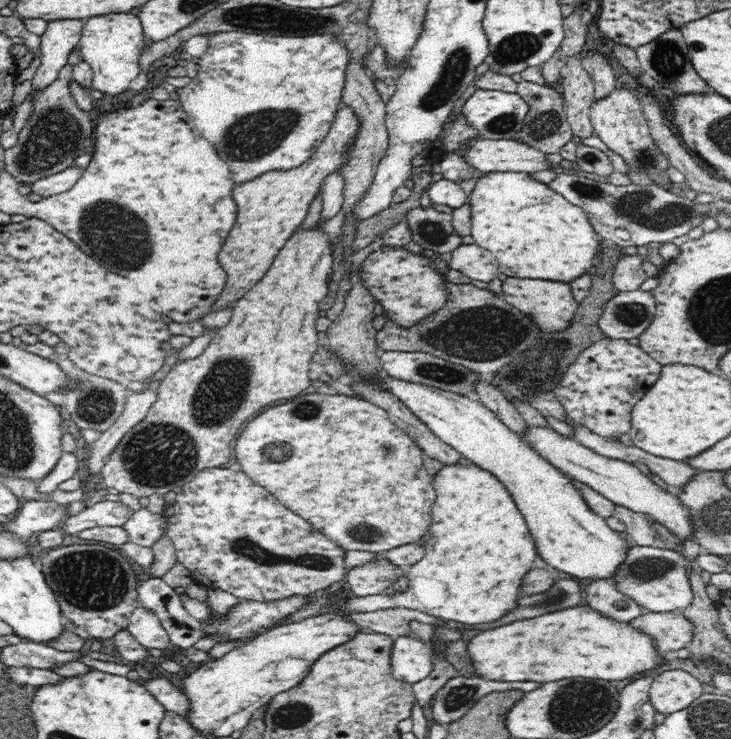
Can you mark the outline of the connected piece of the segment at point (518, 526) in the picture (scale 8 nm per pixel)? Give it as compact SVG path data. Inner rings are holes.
M464 463L444 465L434 476L434 488L436 502L432 506L432 537L423 546L425 557L408 568L403 590L392 595L349 598L334 608L334 613L371 613L389 608L406 608L441 618L444 622L476 625L492 624L516 608L522 578L531 571L532 563L536 560L536 547L528 525L510 493L494 475L474 463L468 466Z

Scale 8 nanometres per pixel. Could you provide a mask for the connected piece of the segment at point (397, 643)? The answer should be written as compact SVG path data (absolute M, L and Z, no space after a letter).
M406 635L394 638L392 670L394 676L404 682L420 682L434 668L435 655L426 643Z

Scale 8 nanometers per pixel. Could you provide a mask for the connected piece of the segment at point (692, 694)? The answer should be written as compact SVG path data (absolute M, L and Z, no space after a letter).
M668 670L653 678L649 699L664 716L689 707L702 696L702 683L684 670Z

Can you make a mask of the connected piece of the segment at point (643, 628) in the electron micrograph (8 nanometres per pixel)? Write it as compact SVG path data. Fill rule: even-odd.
M680 611L644 612L629 622L640 632L653 636L658 652L676 652L693 641L694 623Z

